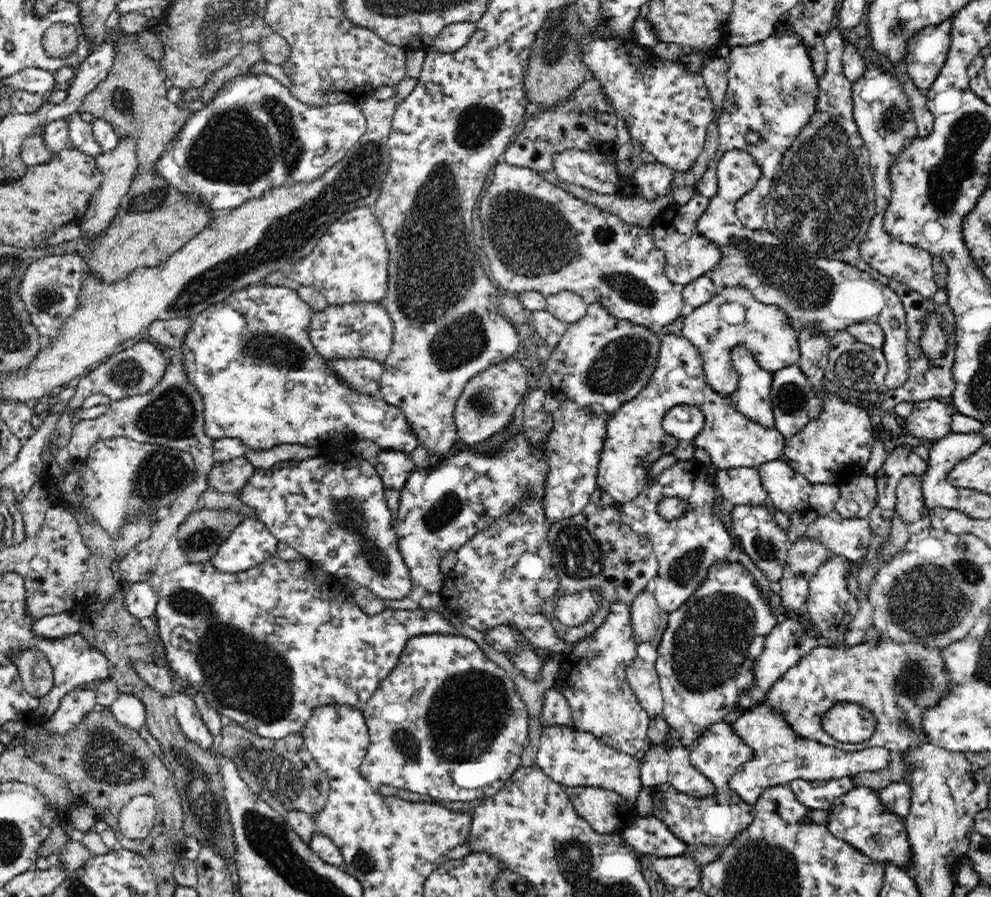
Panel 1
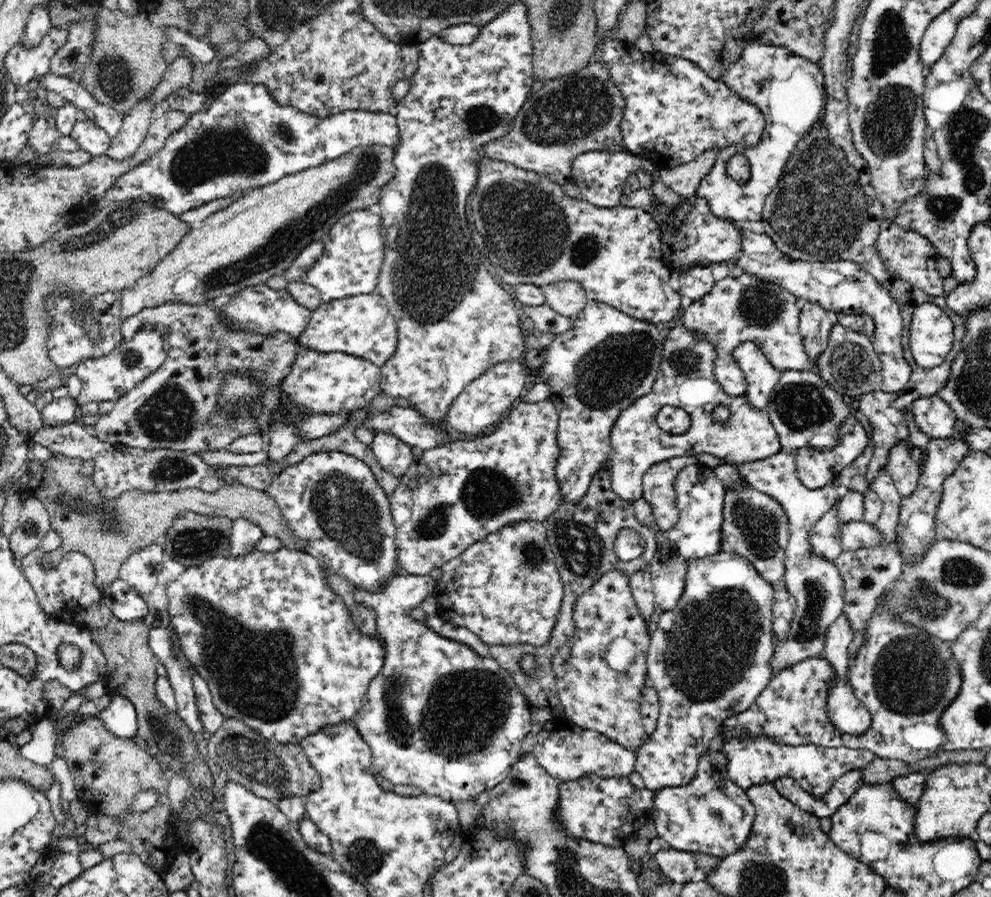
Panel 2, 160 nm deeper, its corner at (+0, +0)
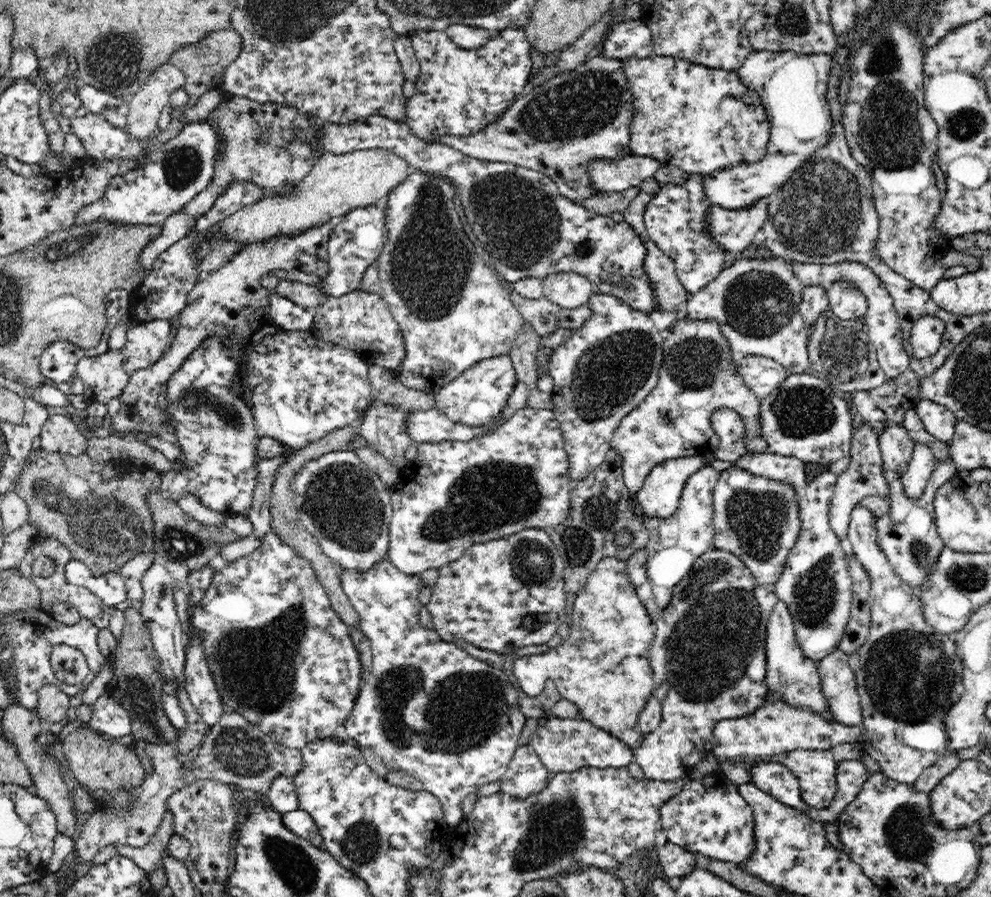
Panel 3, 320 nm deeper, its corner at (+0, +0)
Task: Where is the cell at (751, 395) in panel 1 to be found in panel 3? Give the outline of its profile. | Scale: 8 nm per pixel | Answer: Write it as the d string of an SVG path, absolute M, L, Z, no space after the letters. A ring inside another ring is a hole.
M746 356L741 360L740 374L748 387L762 400L782 384L789 375L786 368L766 356Z

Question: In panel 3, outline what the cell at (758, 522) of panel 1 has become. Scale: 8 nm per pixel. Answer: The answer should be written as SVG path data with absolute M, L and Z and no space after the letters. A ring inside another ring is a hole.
M735 466L720 474L714 490L713 545L735 554L758 584L771 587L782 575L788 552L799 534L799 504L782 481L752 476Z

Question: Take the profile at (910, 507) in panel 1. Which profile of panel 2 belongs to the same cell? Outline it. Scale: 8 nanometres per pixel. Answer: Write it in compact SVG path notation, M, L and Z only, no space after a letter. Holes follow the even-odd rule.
M902 440L892 446L886 471L891 475L894 485L903 499L908 499L914 494L914 490L917 490L921 468L922 465L910 456L907 440Z

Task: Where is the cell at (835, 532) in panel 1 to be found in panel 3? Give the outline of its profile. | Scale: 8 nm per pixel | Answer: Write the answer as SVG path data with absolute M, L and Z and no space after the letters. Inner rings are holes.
M950 456L944 462L933 461L933 463L935 470L926 476L927 486L920 498L907 496L900 479L888 480L890 510L887 514L878 517L875 524L875 538L878 539L876 542L878 548L882 549L896 575L917 591L920 591L922 584L927 581L928 574L932 572L932 566L936 564L939 553L945 547L934 520L933 503L938 488L942 484L946 484L958 472Z

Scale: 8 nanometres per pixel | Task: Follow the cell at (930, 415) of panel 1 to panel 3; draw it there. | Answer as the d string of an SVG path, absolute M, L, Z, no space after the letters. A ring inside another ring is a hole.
M919 400L915 410L928 433L940 442L950 443L958 421L950 409L937 401Z

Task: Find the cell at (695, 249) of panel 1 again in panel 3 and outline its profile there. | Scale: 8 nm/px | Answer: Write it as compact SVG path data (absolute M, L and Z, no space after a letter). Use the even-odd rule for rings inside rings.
M764 198L752 207L736 210L711 205L706 220L712 241L726 252L737 254L746 250L767 222L767 204Z

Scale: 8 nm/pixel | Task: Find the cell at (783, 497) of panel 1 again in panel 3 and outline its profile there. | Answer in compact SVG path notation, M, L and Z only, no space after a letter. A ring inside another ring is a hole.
M769 453L748 455L738 460L734 466L758 478L782 481L795 492L796 504L799 504L798 540L794 542L794 548L788 552L782 575L770 588L779 600L785 601L793 615L798 647L802 649L806 658L818 662L839 648L850 616L853 596L848 557L844 553L842 542L832 531L828 521L828 512L839 476L820 465L818 476L808 479L806 463L792 456Z

